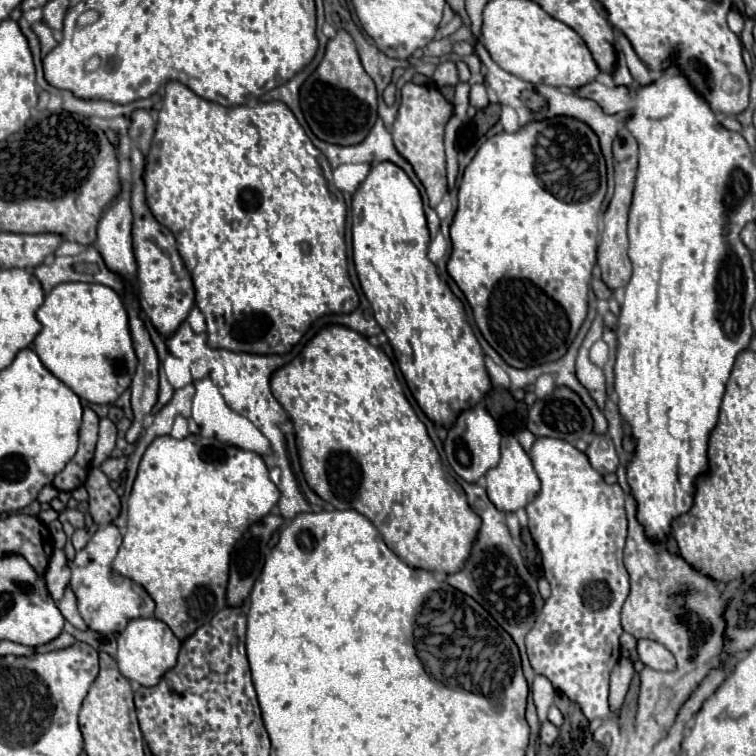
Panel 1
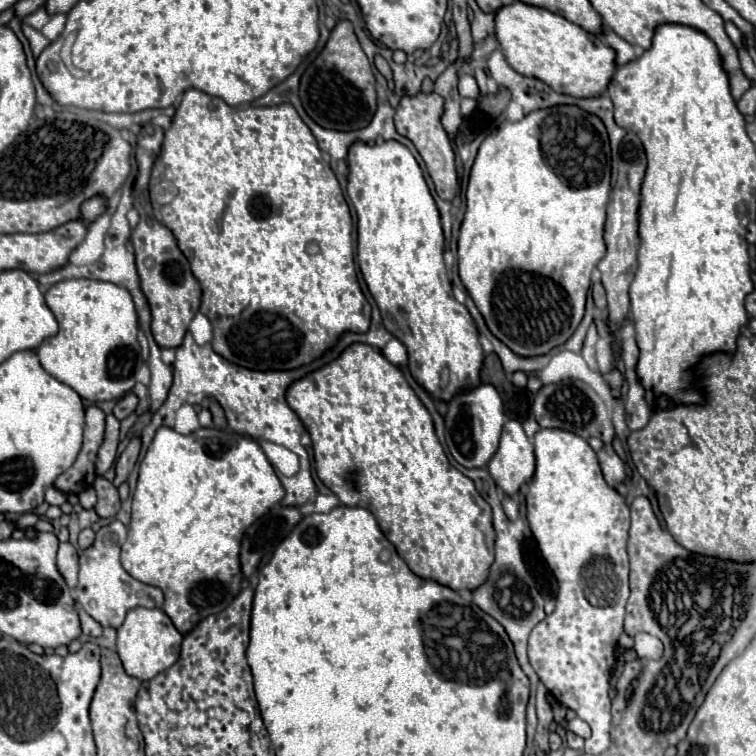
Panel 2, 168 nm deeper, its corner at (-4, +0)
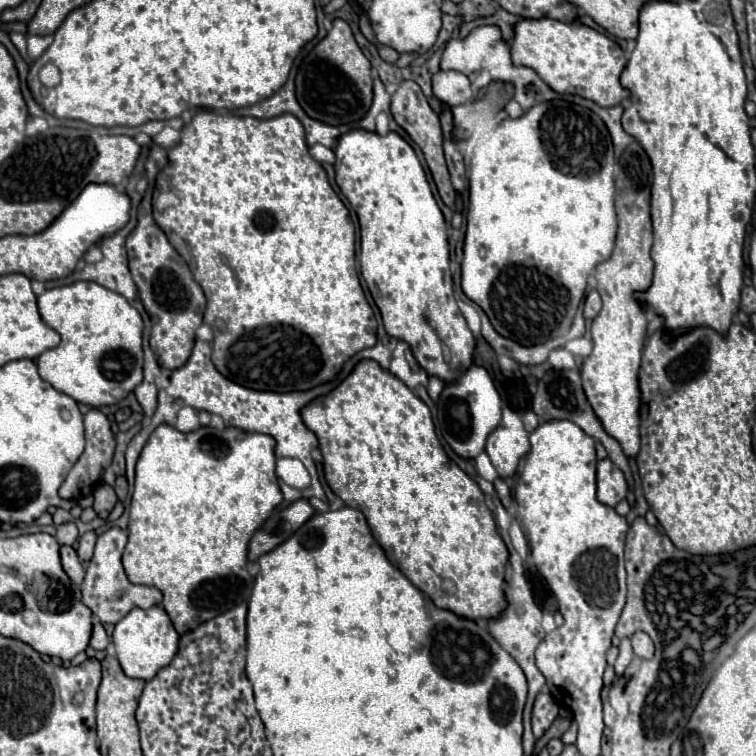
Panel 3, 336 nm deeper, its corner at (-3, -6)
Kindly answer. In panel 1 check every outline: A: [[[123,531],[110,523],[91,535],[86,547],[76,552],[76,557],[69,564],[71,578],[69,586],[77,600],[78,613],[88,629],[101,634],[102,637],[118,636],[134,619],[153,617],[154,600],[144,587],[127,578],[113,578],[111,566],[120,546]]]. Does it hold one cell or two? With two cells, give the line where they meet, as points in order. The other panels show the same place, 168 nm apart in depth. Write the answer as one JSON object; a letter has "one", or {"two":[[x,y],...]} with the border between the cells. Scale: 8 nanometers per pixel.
{"A":"one"}

